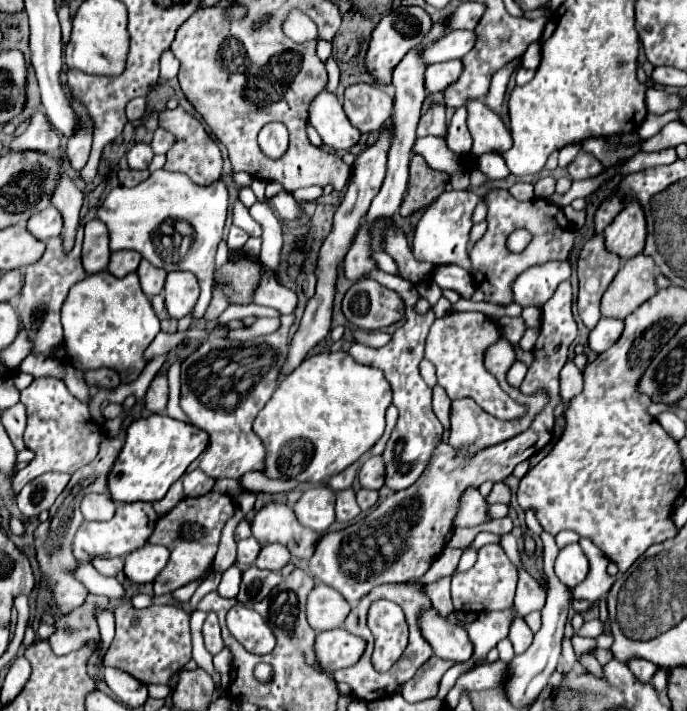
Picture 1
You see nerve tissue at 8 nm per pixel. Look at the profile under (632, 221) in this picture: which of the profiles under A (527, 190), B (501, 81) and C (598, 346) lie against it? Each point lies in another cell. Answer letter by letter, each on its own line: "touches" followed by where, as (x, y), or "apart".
A: apart
B: apart
C: apart

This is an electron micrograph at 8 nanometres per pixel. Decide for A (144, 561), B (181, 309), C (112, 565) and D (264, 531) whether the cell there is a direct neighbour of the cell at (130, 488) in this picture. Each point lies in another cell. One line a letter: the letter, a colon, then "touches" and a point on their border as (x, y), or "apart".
A: apart
B: apart
C: apart
D: apart

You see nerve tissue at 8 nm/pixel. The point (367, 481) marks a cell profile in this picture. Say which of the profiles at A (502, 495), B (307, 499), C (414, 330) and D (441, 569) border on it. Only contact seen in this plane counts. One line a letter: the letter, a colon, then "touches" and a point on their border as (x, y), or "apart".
A: apart
B: apart
C: touches (384, 468)
D: apart

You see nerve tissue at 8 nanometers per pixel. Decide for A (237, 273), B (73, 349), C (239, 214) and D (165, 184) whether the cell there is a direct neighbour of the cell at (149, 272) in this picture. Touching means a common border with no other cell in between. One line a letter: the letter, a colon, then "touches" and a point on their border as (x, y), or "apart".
A: apart
B: touches (141, 286)
C: apart
D: touches (154, 264)

